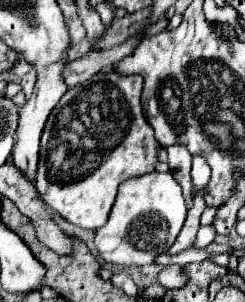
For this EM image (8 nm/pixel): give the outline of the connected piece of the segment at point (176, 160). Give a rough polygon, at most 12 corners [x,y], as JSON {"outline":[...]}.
{"outline":[[182,144],[168,146],[170,172],[192,202],[192,156]]}

